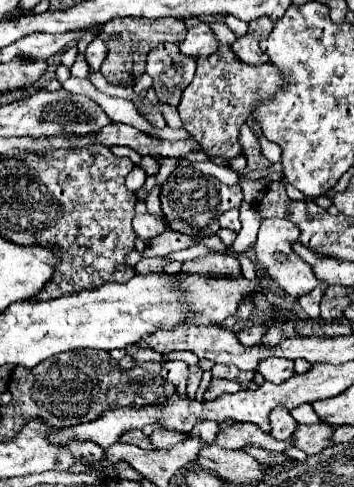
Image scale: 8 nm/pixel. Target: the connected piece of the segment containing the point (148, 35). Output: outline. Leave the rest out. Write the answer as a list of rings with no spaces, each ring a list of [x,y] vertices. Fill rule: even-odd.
[[[164,17],[164,19],[114,19],[106,23],[106,31],[102,33],[102,41],[108,45],[108,55],[102,63],[100,73],[108,79],[108,83],[126,81],[128,85],[134,85],[138,77],[146,69],[146,55],[152,51],[158,43],[172,41],[178,43],[186,39],[186,25],[182,19],[176,17]]]

